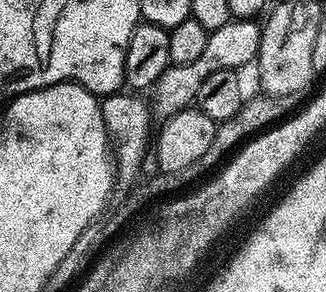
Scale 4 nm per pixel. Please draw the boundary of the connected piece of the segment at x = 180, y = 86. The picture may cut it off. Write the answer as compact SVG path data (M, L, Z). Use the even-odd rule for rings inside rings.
M232 19L226 22L226 26L218 26L208 34L206 46L202 54L194 62L185 64L169 64L168 68L158 78L158 82L150 89L150 107L157 117L167 118L178 114L183 108L189 107L195 101L198 89L210 74L218 74L218 70L244 70L244 67L251 65L258 54L260 45L261 25L255 19L237 20ZM152 95L152 96L151 96Z

